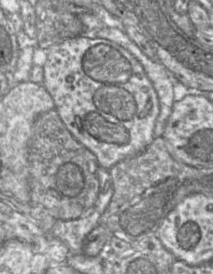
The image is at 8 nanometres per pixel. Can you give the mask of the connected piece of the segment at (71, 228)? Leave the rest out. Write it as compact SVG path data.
M110 189L100 190L91 214L78 219L55 222L51 234L68 246L70 254L83 253L83 242L86 236L100 224L100 216L108 206L111 193Z

